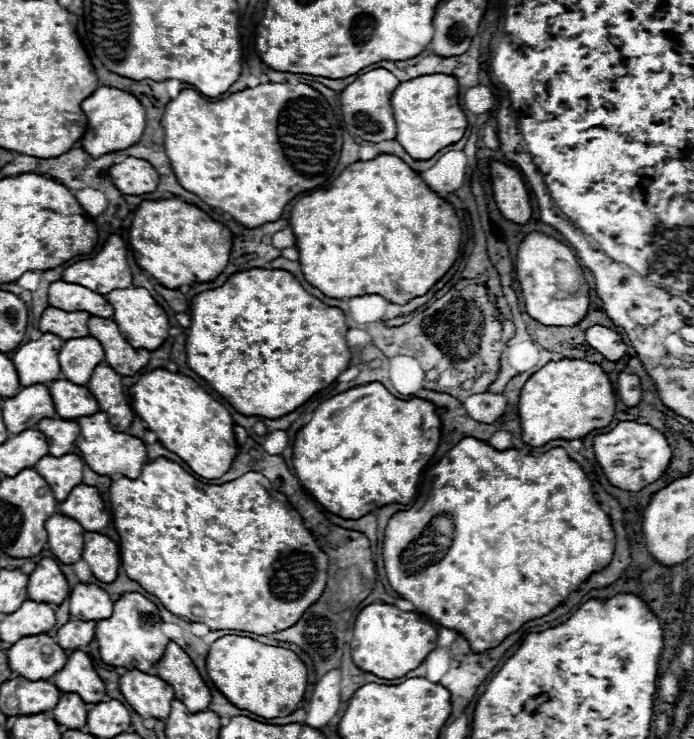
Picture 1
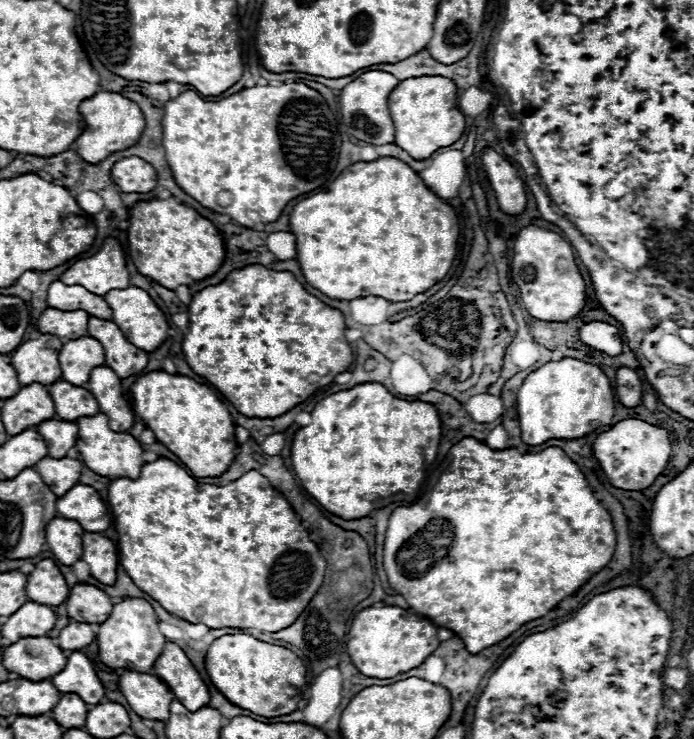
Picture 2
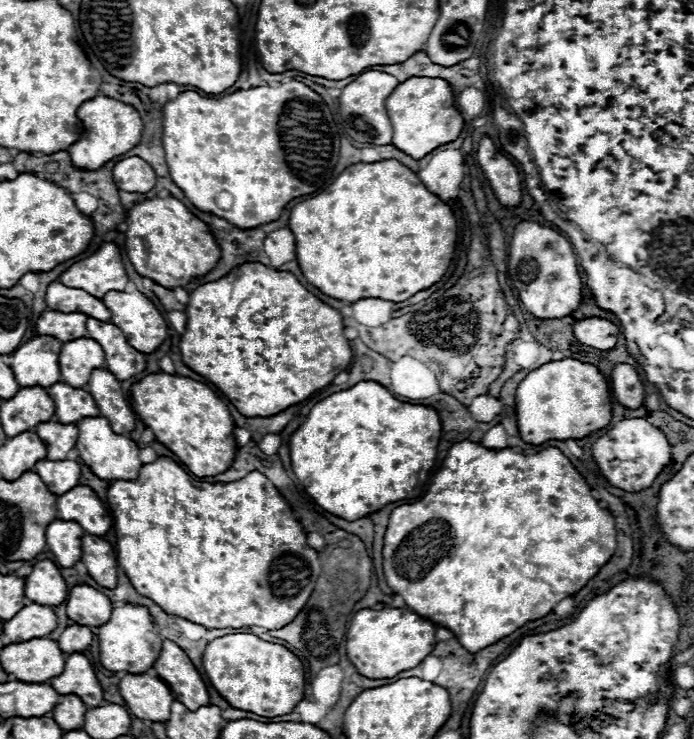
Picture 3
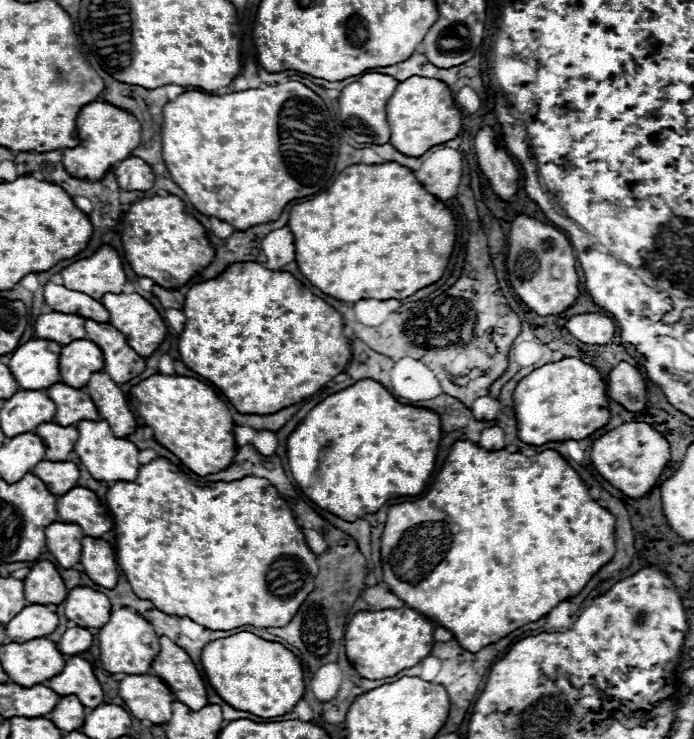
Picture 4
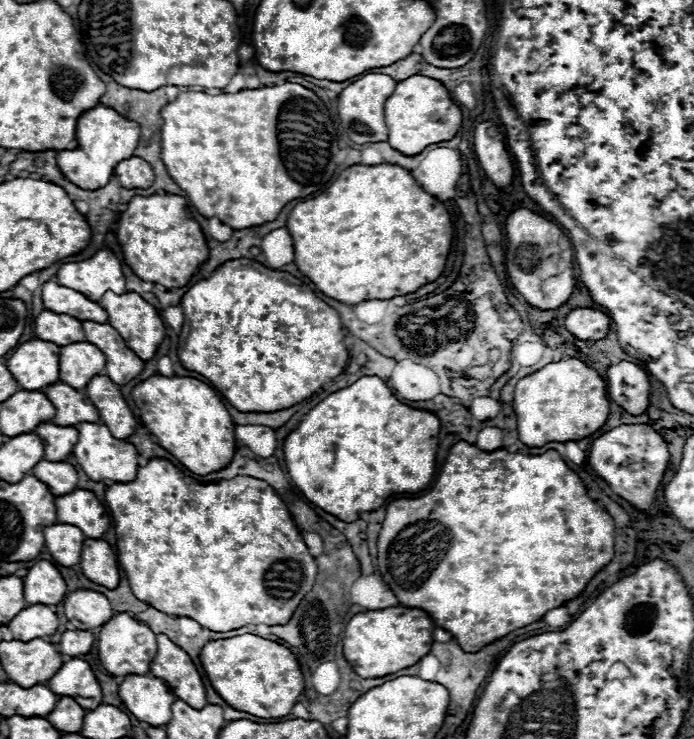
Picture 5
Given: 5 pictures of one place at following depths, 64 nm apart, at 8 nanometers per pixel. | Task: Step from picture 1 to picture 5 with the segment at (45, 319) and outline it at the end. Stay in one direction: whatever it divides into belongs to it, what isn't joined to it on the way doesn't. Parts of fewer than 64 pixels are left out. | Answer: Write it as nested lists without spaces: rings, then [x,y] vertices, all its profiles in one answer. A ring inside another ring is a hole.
[[[44,310],[34,324],[36,338],[44,342],[54,342],[58,346],[66,346],[72,342],[84,342],[84,330],[82,322],[68,314],[56,314],[50,310]]]

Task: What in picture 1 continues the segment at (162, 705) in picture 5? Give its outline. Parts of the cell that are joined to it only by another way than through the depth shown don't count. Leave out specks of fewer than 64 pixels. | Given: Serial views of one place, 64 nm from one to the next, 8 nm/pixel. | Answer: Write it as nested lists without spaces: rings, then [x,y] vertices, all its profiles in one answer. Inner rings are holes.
[[[128,670],[124,676],[120,676],[120,692],[142,718],[166,720],[170,714],[174,690],[158,676],[144,674],[140,670]]]

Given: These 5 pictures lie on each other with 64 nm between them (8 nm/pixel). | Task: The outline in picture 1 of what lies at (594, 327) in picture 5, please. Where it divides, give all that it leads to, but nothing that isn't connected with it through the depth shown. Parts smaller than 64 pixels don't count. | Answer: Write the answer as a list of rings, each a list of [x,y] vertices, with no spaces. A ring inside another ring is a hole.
[[[592,326],[586,330],[586,342],[596,348],[606,360],[620,360],[626,354],[626,344],[622,342],[622,336],[604,328],[604,326]]]

